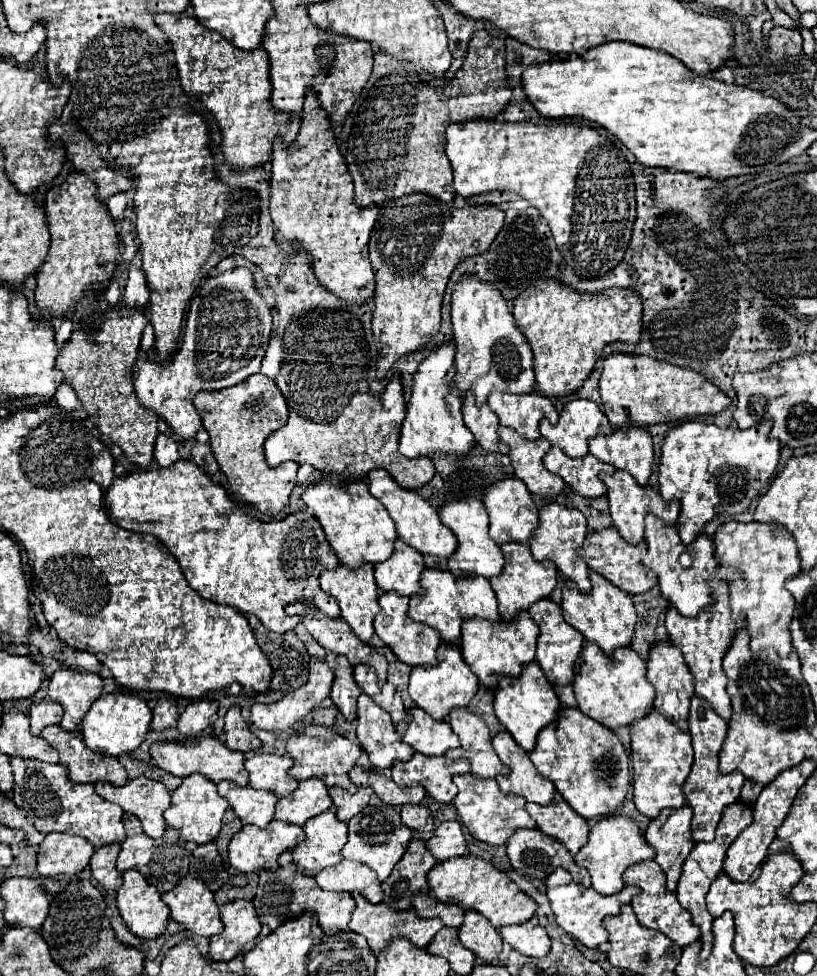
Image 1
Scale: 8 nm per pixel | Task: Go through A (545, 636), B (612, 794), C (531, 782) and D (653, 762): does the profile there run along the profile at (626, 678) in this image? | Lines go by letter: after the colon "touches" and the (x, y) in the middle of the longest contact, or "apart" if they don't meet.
A: touches (575, 663)
B: touches (595, 720)
C: apart
D: touches (641, 718)

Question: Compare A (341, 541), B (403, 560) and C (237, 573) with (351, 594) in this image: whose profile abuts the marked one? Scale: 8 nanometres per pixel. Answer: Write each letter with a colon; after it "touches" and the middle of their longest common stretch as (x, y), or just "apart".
A: touches (355, 568)
B: touches (374, 578)
C: touches (326, 592)

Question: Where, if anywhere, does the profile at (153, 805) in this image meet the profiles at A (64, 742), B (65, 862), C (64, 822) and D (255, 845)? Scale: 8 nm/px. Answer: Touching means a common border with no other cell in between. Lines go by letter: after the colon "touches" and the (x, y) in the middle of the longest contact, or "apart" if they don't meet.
A: touches (111, 784)
B: apart
C: touches (107, 800)
D: apart

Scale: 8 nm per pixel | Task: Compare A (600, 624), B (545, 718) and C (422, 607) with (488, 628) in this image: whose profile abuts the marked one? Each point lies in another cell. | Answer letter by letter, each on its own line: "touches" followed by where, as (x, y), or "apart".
A: apart
B: touches (512, 676)
C: touches (474, 617)

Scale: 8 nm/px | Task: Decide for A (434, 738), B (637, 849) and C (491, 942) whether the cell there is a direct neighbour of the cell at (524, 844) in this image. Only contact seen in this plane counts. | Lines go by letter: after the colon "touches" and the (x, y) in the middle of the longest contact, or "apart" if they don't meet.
A: apart
B: touches (583, 868)
C: apart

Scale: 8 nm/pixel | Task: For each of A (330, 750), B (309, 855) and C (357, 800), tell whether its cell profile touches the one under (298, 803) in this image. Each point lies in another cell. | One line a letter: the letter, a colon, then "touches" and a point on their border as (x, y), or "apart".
A: touches (316, 778)
B: touches (315, 815)
C: touches (330, 798)

